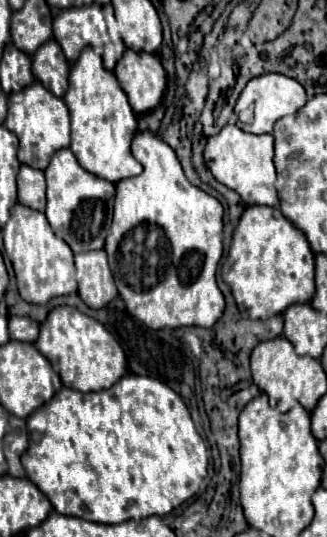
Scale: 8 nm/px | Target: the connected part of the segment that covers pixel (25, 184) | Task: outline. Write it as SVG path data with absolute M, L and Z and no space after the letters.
M22 165L18 173L18 201L36 211L46 207L46 181L44 171Z

